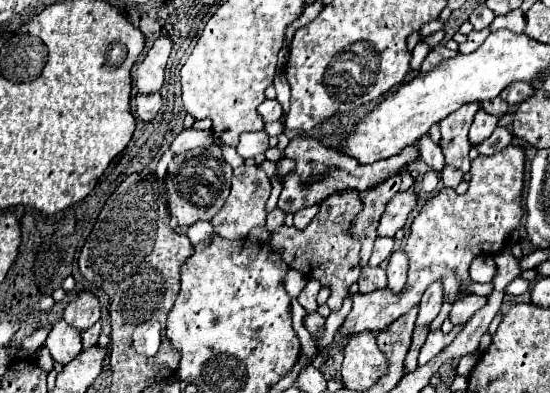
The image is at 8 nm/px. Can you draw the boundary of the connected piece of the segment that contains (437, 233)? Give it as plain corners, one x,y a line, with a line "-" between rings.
509,145
505,151
483,157
479,155
471,161
471,183
465,195
457,195
453,189
443,189
437,197
429,199
421,213
411,225
411,235
405,245
405,255
409,257
409,277
407,285
399,295
391,295
387,289
377,289
371,293
351,293
353,307
339,327
341,335
353,335
361,331
379,333
391,325
399,315
407,313
411,307
419,305
423,291
435,281
443,279
445,297
453,301
461,299
455,275
461,281
471,281
469,265
475,257
497,255
507,243
507,235
515,231
523,217
521,189
523,189
523,159
525,151
521,147

